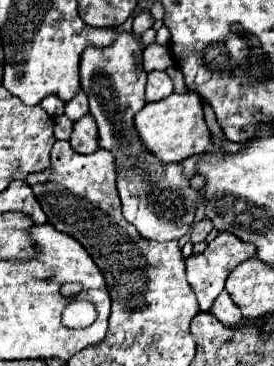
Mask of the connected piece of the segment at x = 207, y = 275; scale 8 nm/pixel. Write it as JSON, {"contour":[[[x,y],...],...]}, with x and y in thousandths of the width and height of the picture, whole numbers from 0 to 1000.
{"contour":[[[807,634],[734,694],[697,694],[682,705],[682,770],[697,776],[719,820],[726,820],[726,842],[734,847],[763,847],[770,831],[785,825],[785,814],[814,798],[821,787],[821,765],[828,754],[901,705],[923,705],[938,694],[931,672],[858,650],[858,639],[843,634]]]}

